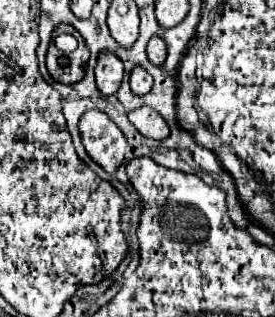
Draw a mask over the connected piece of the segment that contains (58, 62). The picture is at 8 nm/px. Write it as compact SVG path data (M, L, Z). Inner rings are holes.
M59 25L55 31L73 35L79 41L79 45L77 45L75 51L65 55L51 43L49 51L47 51L47 71L59 83L65 83L65 85L79 83L85 77L85 65L87 65L87 59L89 59L87 45L85 45L83 37L71 25Z

